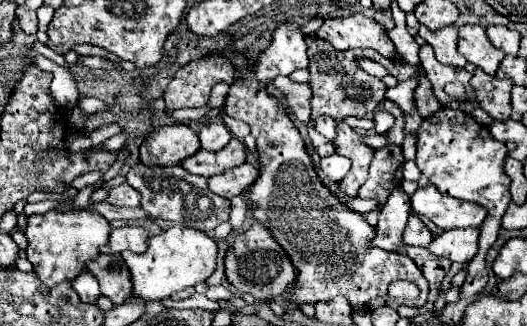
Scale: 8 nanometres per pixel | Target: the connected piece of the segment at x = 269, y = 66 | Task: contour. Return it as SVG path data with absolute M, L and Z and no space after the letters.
M294 22L282 24L276 28L270 46L260 54L258 62L254 64L254 72L246 78L238 78L232 86L230 92L226 96L226 104L224 104L224 112L236 120L246 122L252 128L252 136L256 138L256 148L260 154L260 176L258 180L252 184L250 188L250 202L252 202L252 212L254 218L258 222L262 222L272 236L278 240L278 244L286 250L286 254L290 256L292 264L298 270L296 276L296 288L292 290L292 298L296 304L304 304L304 302L318 302L322 300L322 296L346 296L348 302L354 308L362 308L366 306L370 300L374 300L380 294L388 294L388 286L394 280L408 280L412 284L416 284L420 288L418 300L388 300L386 304L392 308L398 308L400 304L408 304L408 306L424 306L428 302L428 282L422 276L420 268L416 268L416 264L398 252L388 252L388 250L380 250L370 246L370 240L374 236L374 228L370 228L370 224L356 212L350 212L336 196L332 196L332 192L318 180L314 168L312 168L312 160L304 148L304 140L298 134L296 126L292 124L292 120L288 118L286 110L282 108L282 104L278 104L278 100L270 98L264 90L264 86L268 82L272 82L272 78L276 76L288 76L290 72L294 72L296 68L308 68L308 54L306 54L308 46L302 34L302 28Z

